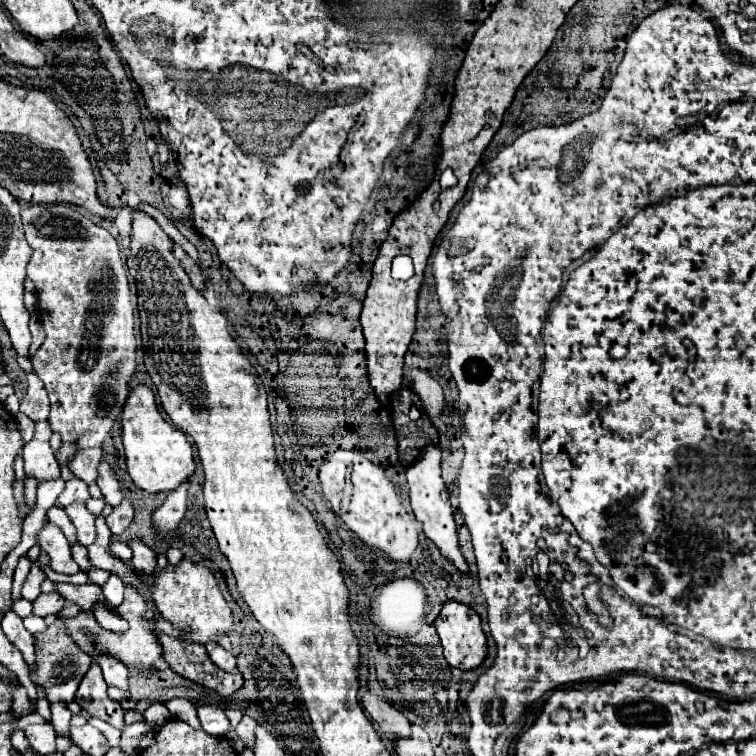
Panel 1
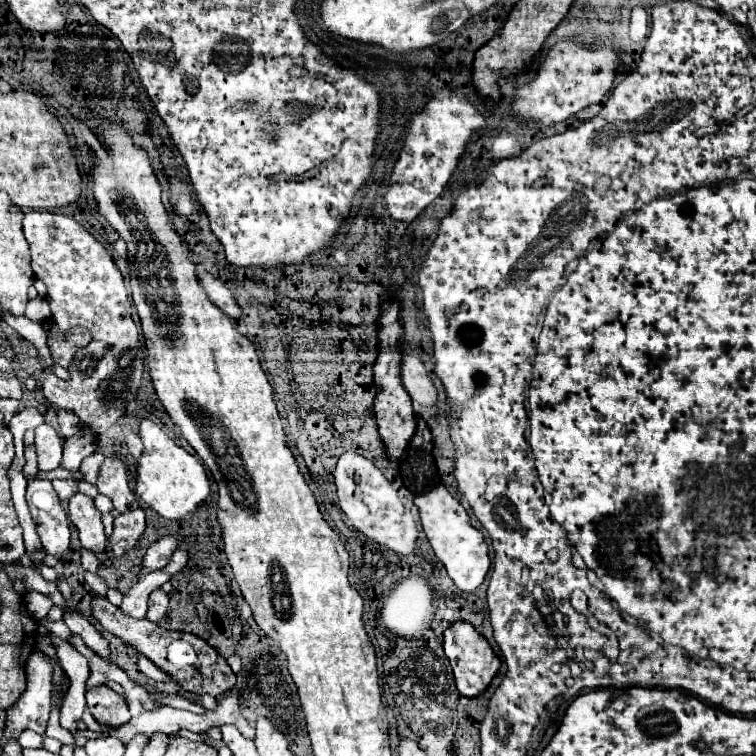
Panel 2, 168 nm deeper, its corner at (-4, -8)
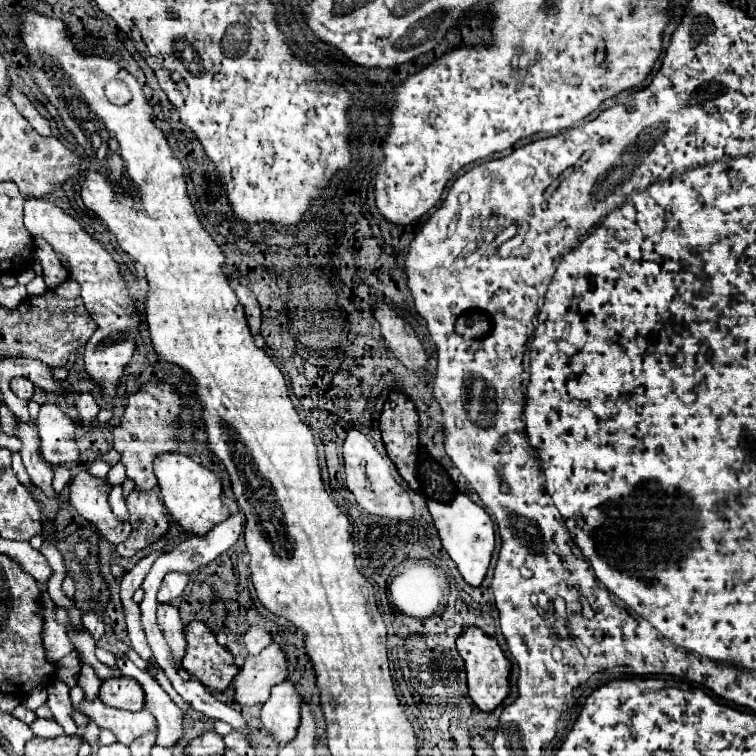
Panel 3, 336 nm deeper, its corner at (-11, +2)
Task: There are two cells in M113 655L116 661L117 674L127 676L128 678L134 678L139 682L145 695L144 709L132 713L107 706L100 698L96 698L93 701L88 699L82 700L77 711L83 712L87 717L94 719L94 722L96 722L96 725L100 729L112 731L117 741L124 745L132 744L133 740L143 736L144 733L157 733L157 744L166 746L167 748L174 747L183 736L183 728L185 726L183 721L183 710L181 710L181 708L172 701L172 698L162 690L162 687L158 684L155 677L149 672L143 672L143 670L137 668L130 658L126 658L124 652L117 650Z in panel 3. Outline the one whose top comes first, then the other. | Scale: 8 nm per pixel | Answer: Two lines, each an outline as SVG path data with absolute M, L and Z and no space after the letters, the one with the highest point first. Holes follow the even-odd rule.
M117 650L113 655L117 674L134 678L144 691L144 709L149 710L157 721L156 743L167 748L174 747L183 736L183 710L162 690L155 677L137 668L124 652Z
M96 698L91 701L84 699L77 711L94 719L100 729L114 733L118 742L124 745L132 744L133 740L144 733L157 733L157 721L149 710L143 709L135 713L107 706Z

